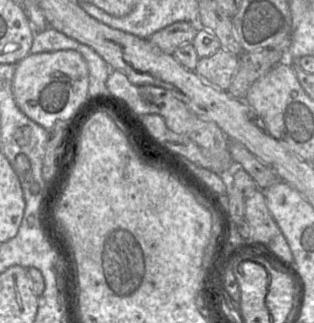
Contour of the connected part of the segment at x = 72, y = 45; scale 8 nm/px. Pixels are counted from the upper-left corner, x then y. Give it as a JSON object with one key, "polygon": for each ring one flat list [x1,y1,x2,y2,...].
{"polygon":[[51,27,36,30,30,53,53,52,68,49,79,52,87,63,100,60,100,57,98,57,100,55,92,48]]}

